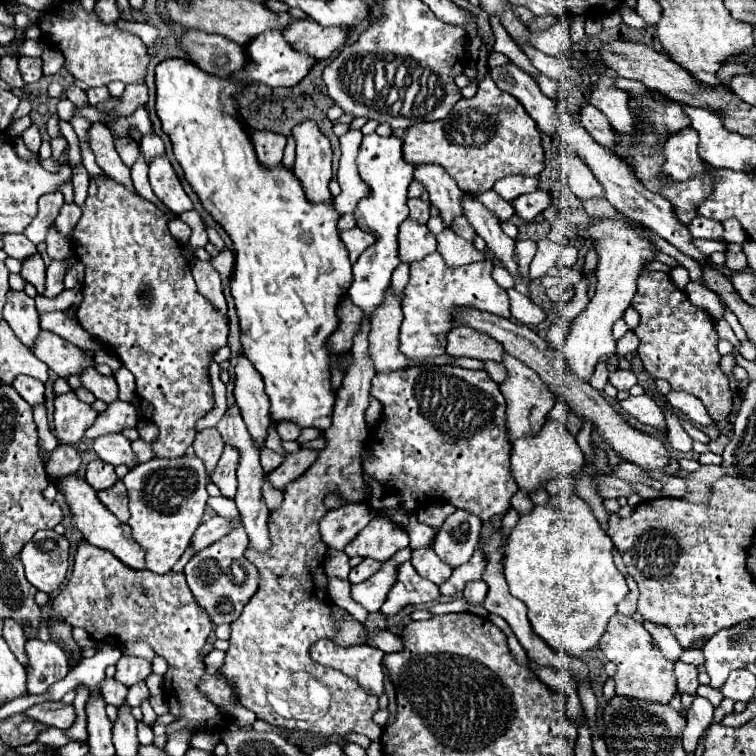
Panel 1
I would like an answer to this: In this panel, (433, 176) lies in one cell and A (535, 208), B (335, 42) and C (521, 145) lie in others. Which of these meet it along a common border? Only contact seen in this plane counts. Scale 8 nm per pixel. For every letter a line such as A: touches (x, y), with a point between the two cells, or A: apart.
A: apart
B: apart
C: touches (445, 171)

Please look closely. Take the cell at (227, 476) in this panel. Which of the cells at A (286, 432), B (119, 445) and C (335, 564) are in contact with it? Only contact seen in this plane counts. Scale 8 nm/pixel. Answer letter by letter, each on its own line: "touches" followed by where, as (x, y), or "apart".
A: apart
B: apart
C: apart

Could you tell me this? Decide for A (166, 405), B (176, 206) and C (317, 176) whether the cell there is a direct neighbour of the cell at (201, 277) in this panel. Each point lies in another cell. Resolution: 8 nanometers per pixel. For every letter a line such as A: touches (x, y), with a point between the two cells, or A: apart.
A: touches (201, 293)
B: apart
C: apart

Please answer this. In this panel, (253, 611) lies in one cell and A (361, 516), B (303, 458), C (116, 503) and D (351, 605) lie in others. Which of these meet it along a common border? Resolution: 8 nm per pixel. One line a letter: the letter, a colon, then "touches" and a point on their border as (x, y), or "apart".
A: touches (320, 531)
B: touches (303, 472)
C: apart
D: touches (328, 593)

